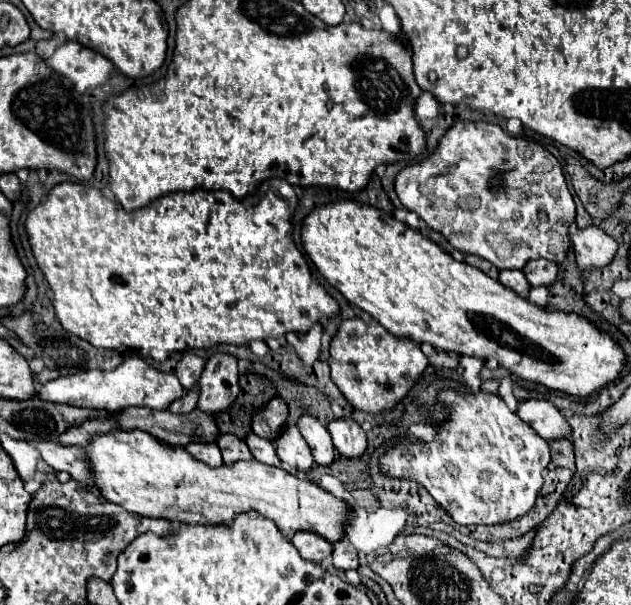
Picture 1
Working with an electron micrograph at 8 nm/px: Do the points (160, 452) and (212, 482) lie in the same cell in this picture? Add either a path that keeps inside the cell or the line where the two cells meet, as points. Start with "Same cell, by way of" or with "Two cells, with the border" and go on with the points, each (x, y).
Same cell, by way of (178, 469), (210, 480)

